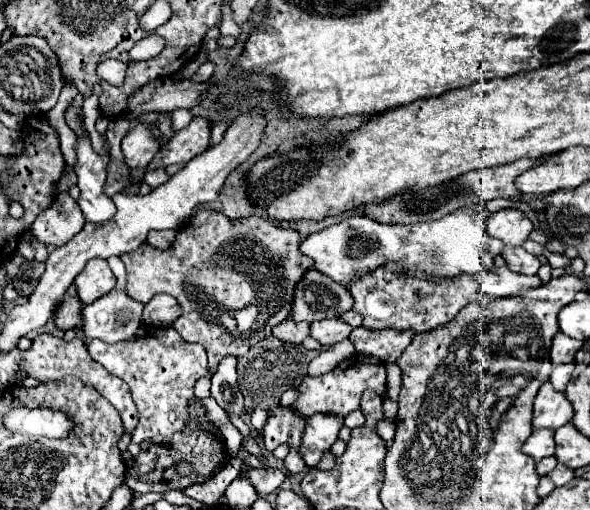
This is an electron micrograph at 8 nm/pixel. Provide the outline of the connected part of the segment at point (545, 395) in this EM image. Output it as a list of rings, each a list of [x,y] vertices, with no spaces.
[[[545,383],[533,403],[535,429],[559,429],[573,419],[573,407],[563,393],[557,393],[551,383]]]

